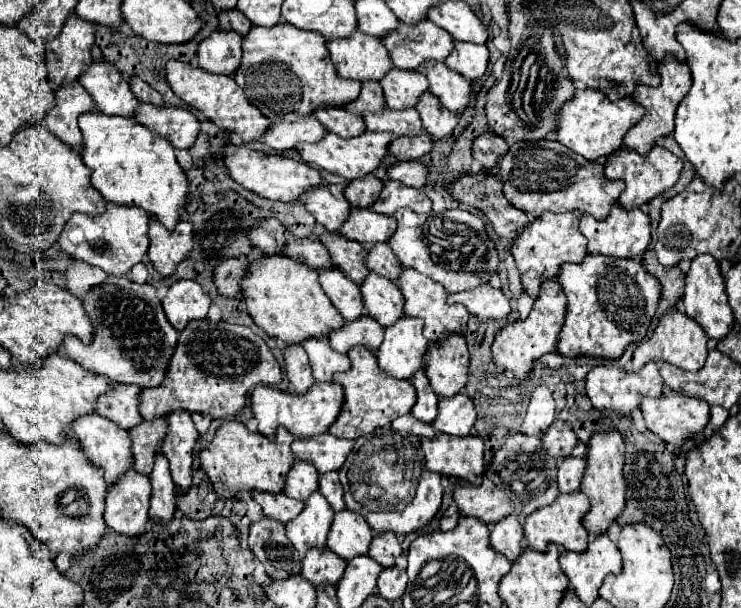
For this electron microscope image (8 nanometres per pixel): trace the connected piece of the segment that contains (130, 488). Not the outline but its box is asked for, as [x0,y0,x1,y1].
[106,468,150,536]

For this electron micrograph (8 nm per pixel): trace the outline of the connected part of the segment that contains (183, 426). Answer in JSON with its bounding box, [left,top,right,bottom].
[160,412,198,490]

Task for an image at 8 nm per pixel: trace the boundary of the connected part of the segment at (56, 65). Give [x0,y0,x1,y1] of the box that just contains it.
[44,16,94,86]

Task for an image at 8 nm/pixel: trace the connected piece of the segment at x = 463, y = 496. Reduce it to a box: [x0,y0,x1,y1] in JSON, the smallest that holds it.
[454,432,558,524]

